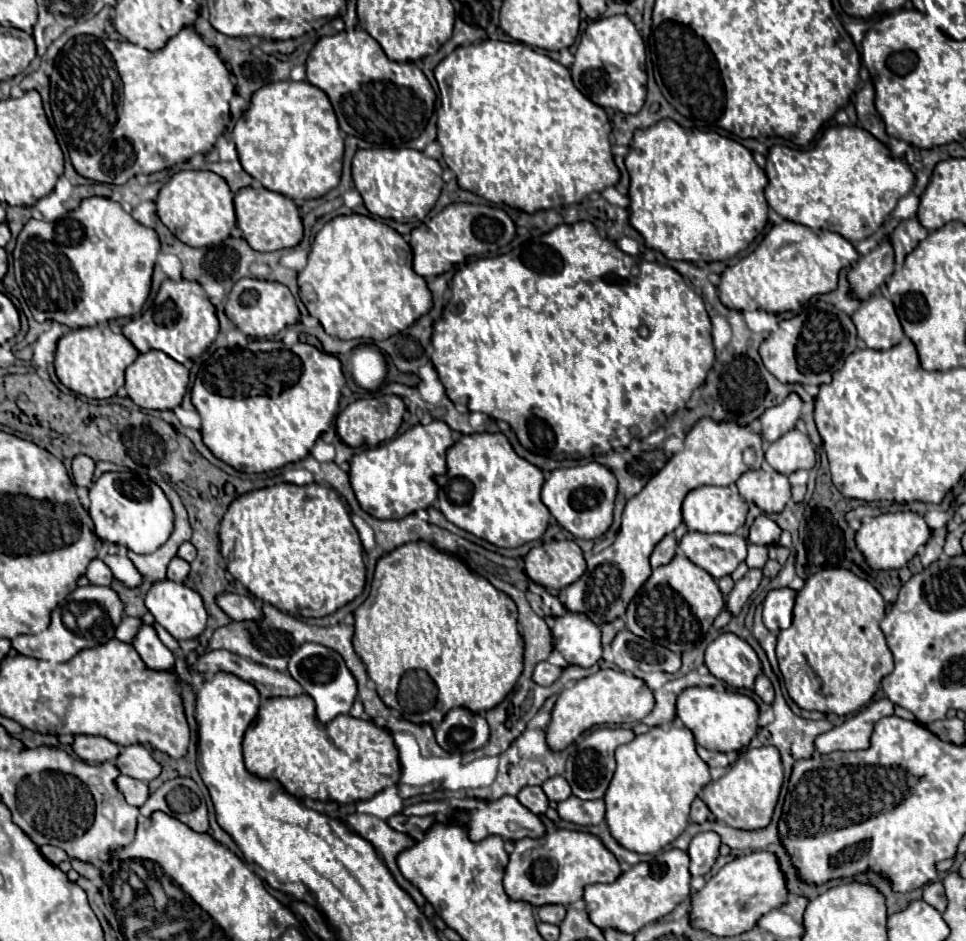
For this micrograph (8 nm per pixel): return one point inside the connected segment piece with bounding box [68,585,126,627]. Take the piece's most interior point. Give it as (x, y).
(110, 601)

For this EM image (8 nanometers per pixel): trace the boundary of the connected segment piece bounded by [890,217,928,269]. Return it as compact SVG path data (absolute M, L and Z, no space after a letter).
M914 217L902 222L892 233L892 247L896 253L896 267L900 269L905 257L928 235L928 229Z

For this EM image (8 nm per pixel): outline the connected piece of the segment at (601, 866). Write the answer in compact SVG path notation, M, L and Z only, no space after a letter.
M556 829L544 835L542 841L538 839L520 839L514 843L514 851L510 853L510 863L504 875L504 889L512 899L528 901L534 907L558 903L558 905L572 905L582 899L582 889L590 883L612 883L622 875L622 869L612 853L604 849L600 837L592 837L592 833L572 831L572 829Z

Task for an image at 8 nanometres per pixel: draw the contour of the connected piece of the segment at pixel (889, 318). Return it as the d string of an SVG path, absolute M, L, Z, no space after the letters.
M874 293L862 301L858 311L852 315L852 321L858 329L858 337L870 349L890 349L904 337L896 309L882 293Z

